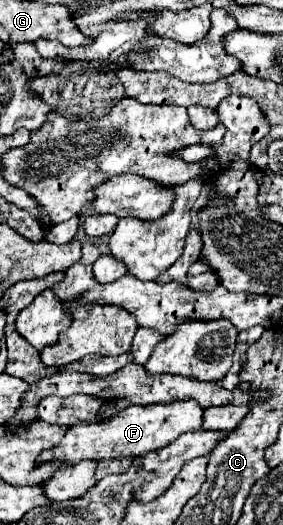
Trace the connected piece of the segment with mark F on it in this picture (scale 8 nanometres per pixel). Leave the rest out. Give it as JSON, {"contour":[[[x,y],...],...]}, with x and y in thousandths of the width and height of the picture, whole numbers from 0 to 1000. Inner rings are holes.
{"contour":[[[608,764],[608,768],[565,768],[565,771],[466,771],[438,779],[438,787],[417,787],[410,794],[382,798],[375,806],[346,806],[339,798],[276,806],[247,813],[247,821],[226,829],[212,848],[198,848],[177,859],[155,859],[141,878],[184,878],[212,874],[240,886],[269,886],[290,874],[396,874],[396,870],[495,870],[537,855],[565,855],[580,848],[601,848],[615,836],[629,836],[643,825],[700,821],[714,817],[721,802],[721,779],[693,771],[693,764]]]}

